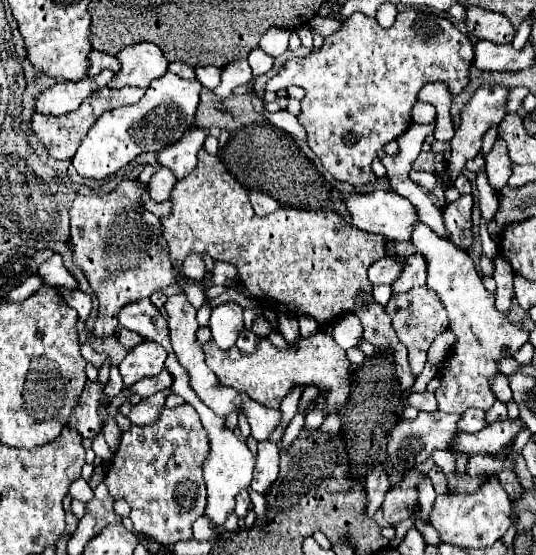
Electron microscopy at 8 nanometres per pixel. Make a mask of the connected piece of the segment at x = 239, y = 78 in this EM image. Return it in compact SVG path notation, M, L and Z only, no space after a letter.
M236 60L230 62L224 72L222 72L222 82L218 88L214 88L212 92L220 98L228 98L232 94L232 88L240 86L240 84L248 84L248 80L252 78L252 70L248 66L248 60Z

